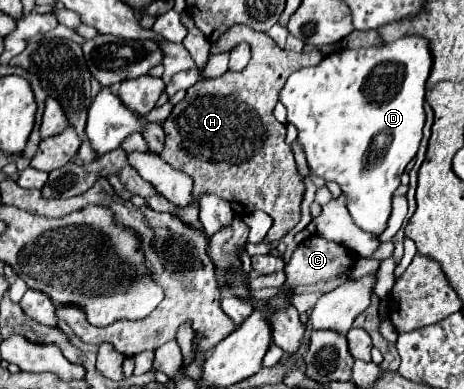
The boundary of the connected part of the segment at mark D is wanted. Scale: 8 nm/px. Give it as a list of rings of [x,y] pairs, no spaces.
[[[405,35],[375,47],[331,53],[319,65],[295,71],[281,91],[281,103],[287,107],[287,119],[299,131],[297,139],[305,149],[309,169],[323,179],[339,183],[347,195],[347,209],[355,225],[377,237],[387,225],[393,191],[401,185],[401,175],[419,149],[425,123],[425,83],[431,63],[431,43],[421,35]]]

